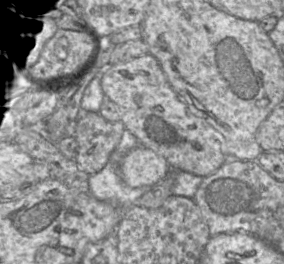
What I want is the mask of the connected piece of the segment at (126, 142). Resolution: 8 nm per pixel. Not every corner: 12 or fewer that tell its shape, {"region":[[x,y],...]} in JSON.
{"region":[[126,128],[99,172],[88,177],[90,194],[121,213],[149,189],[131,188],[119,175],[123,157],[140,145]]}

